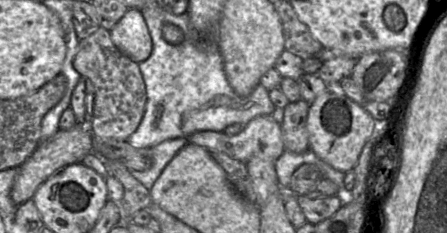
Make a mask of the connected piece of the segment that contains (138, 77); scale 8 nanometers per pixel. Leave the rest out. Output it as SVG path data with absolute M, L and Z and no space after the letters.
M101 26L78 43L75 70L91 80L94 108L90 130L95 137L127 140L138 128L145 111L146 88L139 64L121 53L113 44L110 32Z

